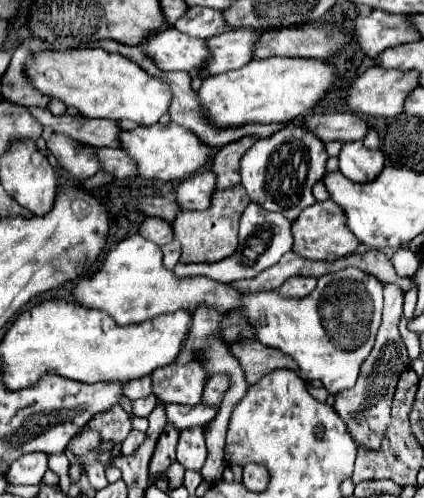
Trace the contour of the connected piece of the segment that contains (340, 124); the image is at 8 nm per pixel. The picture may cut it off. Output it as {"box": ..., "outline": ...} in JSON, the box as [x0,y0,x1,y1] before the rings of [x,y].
{"box":[302,111,368,143],"outline":[[[324,111],[324,113],[312,113],[302,119],[306,127],[316,133],[324,143],[326,141],[362,141],[368,133],[368,123],[352,113],[336,113],[336,111]]]}

